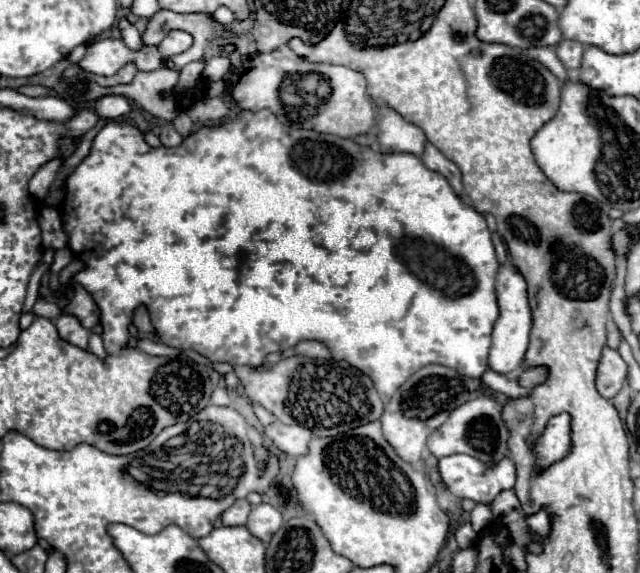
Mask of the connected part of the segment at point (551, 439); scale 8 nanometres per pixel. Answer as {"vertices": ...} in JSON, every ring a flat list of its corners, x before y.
{"vertices":[[559,414,553,416,543,432,543,436,539,436,537,444,535,444,535,456,537,456,537,466,545,468,557,460,561,460,561,456,565,456,565,452,569,450,571,438,569,438,569,414]]}

